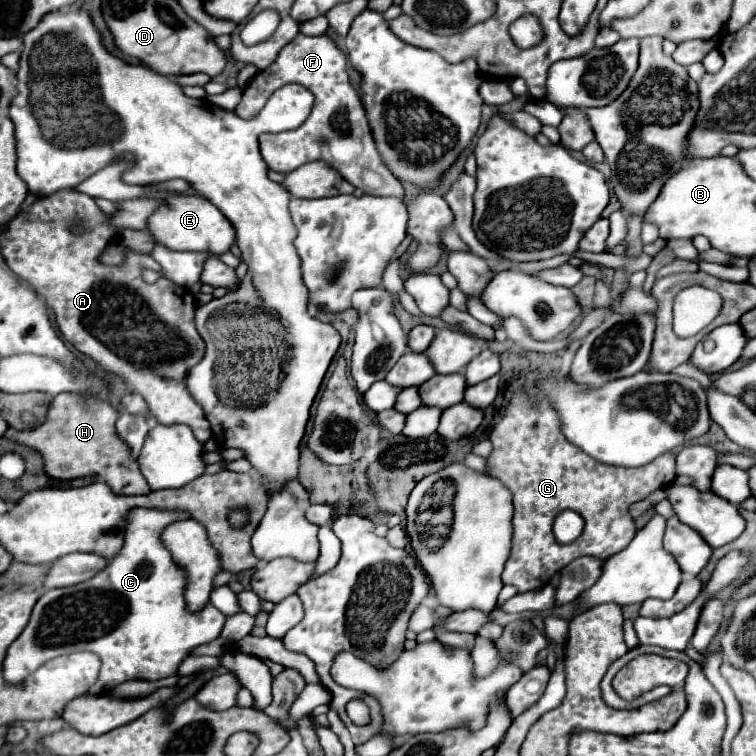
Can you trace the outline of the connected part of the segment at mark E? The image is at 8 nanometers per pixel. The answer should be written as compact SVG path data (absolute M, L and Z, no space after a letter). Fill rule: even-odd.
M169 196L149 218L149 232L155 242L181 252L209 252L213 256L225 254L235 242L235 228L231 222L213 206L209 200L201 196Z

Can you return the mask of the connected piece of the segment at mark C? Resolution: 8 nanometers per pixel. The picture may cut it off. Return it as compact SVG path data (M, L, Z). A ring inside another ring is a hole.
M133 508L127 514L125 524L125 544L121 552L109 562L109 566L93 576L87 582L67 586L67 588L53 588L47 590L33 608L31 620L21 632L21 636L7 648L3 660L3 678L11 686L25 684L25 680L47 660L89 650L101 658L99 678L87 694L103 694L109 692L113 686L125 680L161 680L167 676L175 676L179 664L193 652L193 648L215 640L225 624L225 616L207 602L201 612L187 610L185 604L185 586L187 574L181 566L177 566L161 540L161 532L179 520L189 520L191 514L183 510L157 510L157 508Z

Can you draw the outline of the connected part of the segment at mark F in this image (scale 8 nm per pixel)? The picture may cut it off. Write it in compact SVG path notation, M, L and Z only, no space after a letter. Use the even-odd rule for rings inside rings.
M299 34L295 36L277 56L277 60L253 76L253 80L243 88L243 98L239 106L235 108L235 114L241 118L253 118L257 110L263 108L267 98L281 86L285 84L303 84L315 94L315 106L311 116L303 122L301 128L289 130L289 132L279 132L279 134L261 134L259 146L263 148L263 160L267 166L275 172L289 174L295 168L311 162L311 160L325 160L333 168L337 168L343 178L347 178L353 184L359 184L359 172L367 170L369 166L383 164L381 154L375 148L373 134L369 130L367 118L363 104L359 100L357 90L349 82L347 74L347 58L345 54L337 48L335 40L329 36L305 36ZM351 123L349 134L338 134L335 128L347 126ZM375 160L375 162L373 162ZM351 162L351 164L349 164Z

